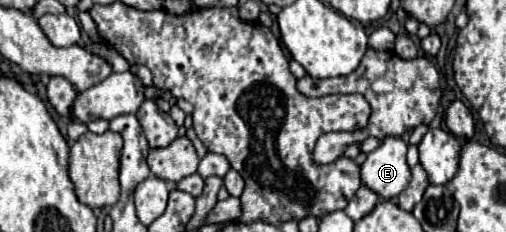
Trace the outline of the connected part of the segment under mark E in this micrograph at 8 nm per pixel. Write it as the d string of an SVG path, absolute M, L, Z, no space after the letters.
M384 138L382 146L370 152L362 164L362 182L384 200L396 198L410 184L406 148L402 138Z

